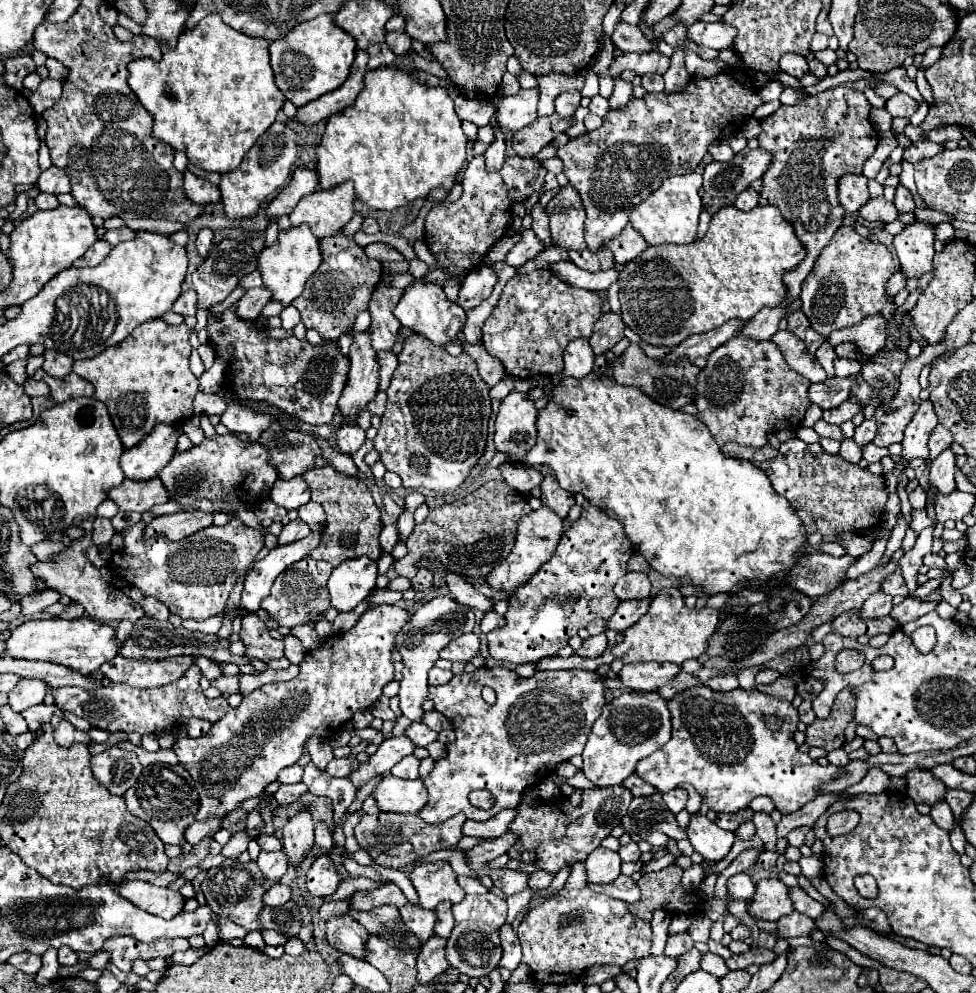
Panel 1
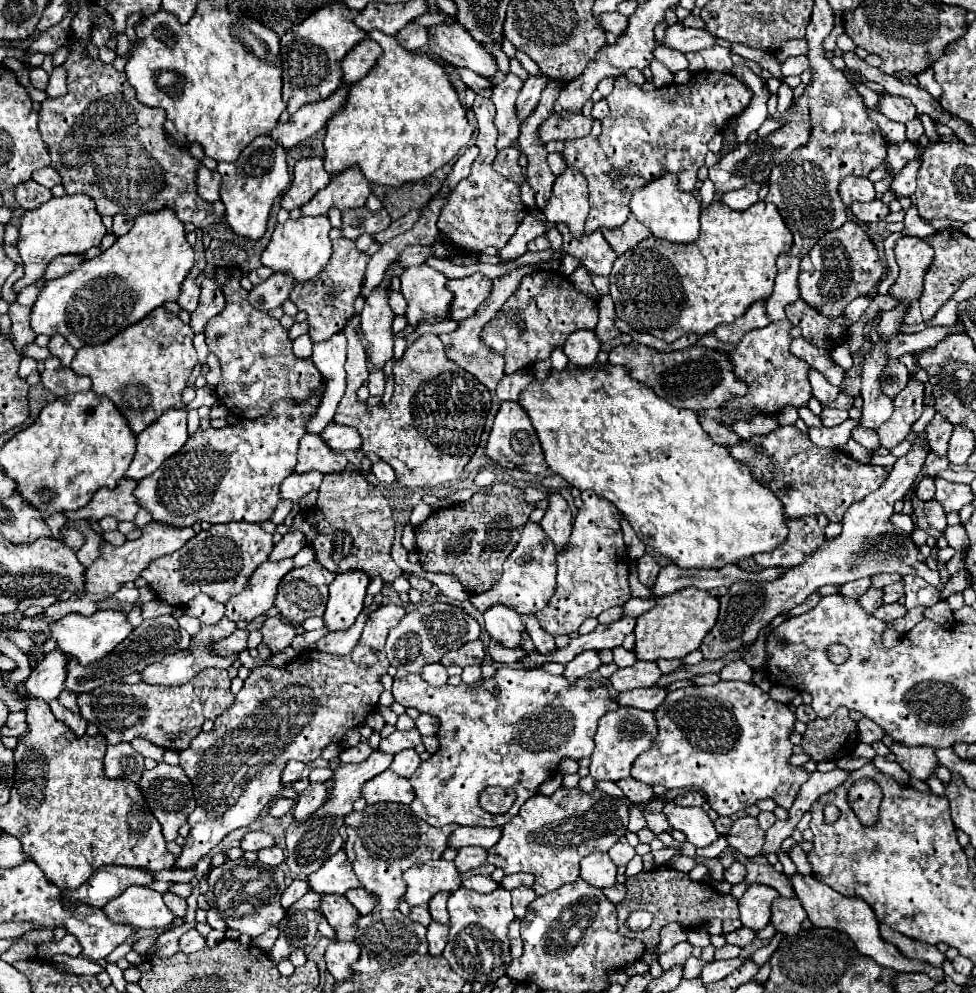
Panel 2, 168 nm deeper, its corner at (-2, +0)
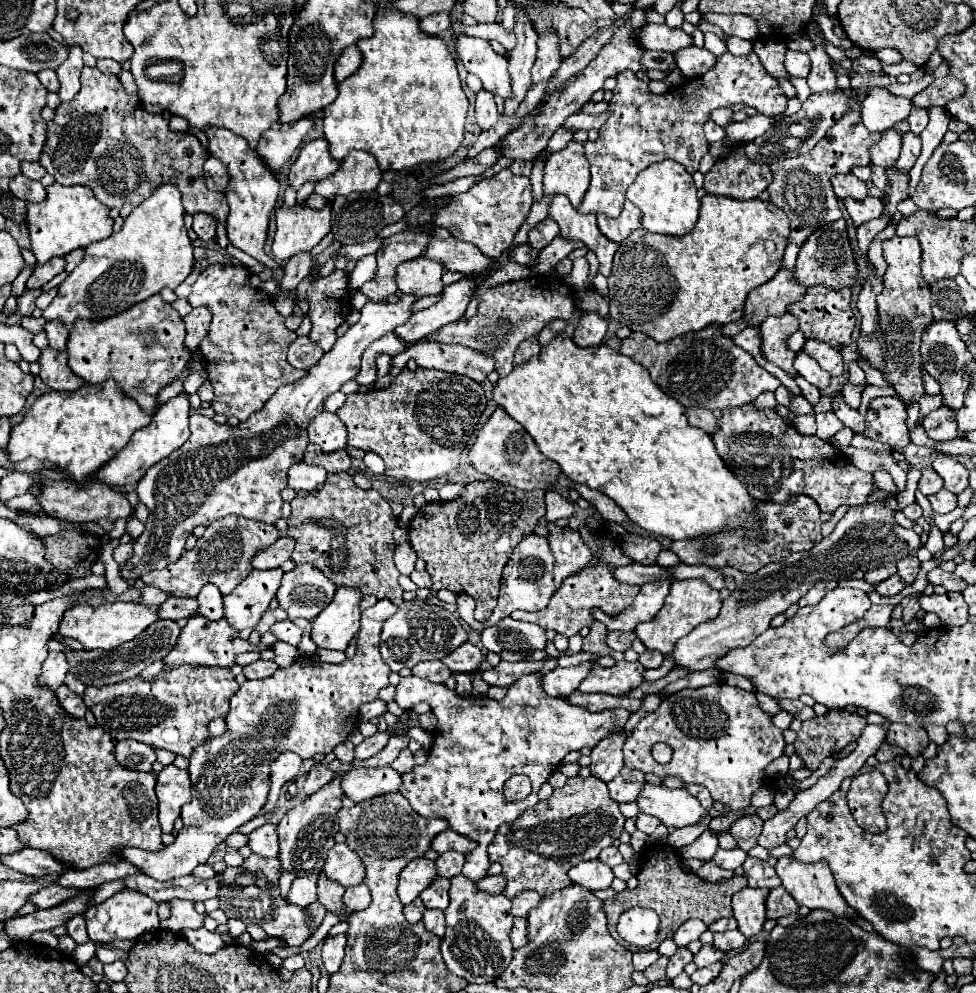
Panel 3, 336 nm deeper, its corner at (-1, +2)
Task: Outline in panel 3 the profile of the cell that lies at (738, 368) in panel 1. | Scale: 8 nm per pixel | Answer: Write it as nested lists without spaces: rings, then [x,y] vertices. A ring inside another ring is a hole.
[[[785,314],[779,318],[765,318],[765,322],[759,326],[759,336],[761,336],[761,356],[777,364],[781,370],[785,370],[789,376],[797,376],[793,368],[793,360],[797,354],[789,350],[787,340],[789,336],[797,330],[797,318],[793,314]]]

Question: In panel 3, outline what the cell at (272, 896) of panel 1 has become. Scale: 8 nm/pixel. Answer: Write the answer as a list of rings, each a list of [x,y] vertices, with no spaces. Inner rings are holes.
[[[309,874],[309,876],[295,878],[291,884],[291,890],[287,894],[287,902],[305,908],[307,904],[311,904],[315,900],[317,900],[317,876]]]

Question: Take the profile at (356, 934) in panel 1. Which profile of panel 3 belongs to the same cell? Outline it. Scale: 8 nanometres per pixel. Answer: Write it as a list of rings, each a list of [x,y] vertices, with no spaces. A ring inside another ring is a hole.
[[[319,874],[319,882],[317,882],[317,900],[333,914],[337,916],[347,916],[347,908],[343,904],[343,892],[345,888],[341,888],[341,884],[333,884],[327,876]]]

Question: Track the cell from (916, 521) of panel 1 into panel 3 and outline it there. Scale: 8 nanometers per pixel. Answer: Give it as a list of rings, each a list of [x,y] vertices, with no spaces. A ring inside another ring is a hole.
[[[939,490],[937,494],[929,496],[929,502],[935,514],[949,514],[957,506],[957,496],[953,496],[949,490]]]

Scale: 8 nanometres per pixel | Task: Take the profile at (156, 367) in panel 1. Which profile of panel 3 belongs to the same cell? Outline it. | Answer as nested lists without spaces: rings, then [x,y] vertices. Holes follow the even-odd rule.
[[[161,296],[129,308],[125,316],[113,316],[113,320],[101,320],[101,324],[81,324],[77,332],[69,332],[67,354],[69,368],[79,378],[93,386],[115,380],[123,394],[133,398],[149,416],[159,408],[159,390],[173,382],[191,358],[191,350],[185,346],[183,318]]]

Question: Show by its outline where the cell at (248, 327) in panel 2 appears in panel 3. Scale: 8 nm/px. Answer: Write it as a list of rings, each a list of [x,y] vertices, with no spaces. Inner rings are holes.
[[[207,266],[193,284],[189,304],[193,308],[209,306],[213,312],[211,328],[199,344],[199,352],[207,360],[205,368],[215,390],[215,398],[211,402],[215,412],[247,420],[251,414],[263,408],[279,386],[293,384],[307,374],[305,370],[297,370],[287,362],[291,330],[285,326],[285,318],[277,314],[271,296],[251,288],[249,270],[245,266]]]

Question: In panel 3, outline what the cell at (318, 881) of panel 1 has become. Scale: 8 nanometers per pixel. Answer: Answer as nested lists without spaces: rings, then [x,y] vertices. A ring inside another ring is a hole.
[[[335,844],[327,854],[323,874],[329,880],[339,882],[343,888],[349,888],[363,882],[365,868],[361,864],[361,858],[353,850],[349,850],[347,844]]]

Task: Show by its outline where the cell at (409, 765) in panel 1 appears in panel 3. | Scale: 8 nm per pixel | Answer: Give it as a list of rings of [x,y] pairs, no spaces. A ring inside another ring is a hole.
[[[405,748],[405,750],[401,750],[401,754],[391,762],[391,766],[399,772],[399,774],[405,774],[405,772],[409,772],[413,766],[415,766],[415,762],[413,762],[413,754],[411,754],[411,750],[409,748]]]

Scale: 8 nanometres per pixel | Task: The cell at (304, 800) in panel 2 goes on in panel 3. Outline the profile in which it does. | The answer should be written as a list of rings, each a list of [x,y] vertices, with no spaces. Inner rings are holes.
[[[315,766],[315,768],[311,768],[311,772],[307,774],[305,784],[303,784],[305,794],[309,796],[309,794],[317,792],[317,790],[319,790],[321,786],[325,786],[333,776],[335,776],[335,774],[333,774],[329,768],[325,768],[325,766]]]

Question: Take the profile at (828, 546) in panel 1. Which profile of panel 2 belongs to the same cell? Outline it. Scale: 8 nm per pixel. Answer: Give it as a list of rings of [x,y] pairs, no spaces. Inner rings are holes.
[[[814,514],[806,518],[786,518],[786,526],[788,526],[788,536],[786,542],[782,542],[782,546],[766,554],[756,554],[746,562],[738,562],[738,568],[746,572],[760,572],[770,566],[792,568],[798,566],[826,540],[824,532],[818,526],[818,518]]]

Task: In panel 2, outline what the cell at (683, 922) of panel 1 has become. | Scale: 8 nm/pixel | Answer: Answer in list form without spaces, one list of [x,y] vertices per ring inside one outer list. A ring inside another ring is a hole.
[[[666,924],[662,930],[660,930],[660,946],[658,946],[658,954],[666,952],[666,950],[672,950],[674,944],[686,940],[686,928],[680,926],[680,924]]]

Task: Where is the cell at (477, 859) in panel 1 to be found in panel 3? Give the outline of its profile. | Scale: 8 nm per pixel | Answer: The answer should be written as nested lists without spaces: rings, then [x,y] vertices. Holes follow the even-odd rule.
[[[449,850],[445,854],[441,854],[437,860],[437,870],[439,870],[439,876],[445,876],[445,878],[453,878],[457,874],[461,874],[461,868],[465,864],[465,854],[461,852],[455,852],[455,850]]]

